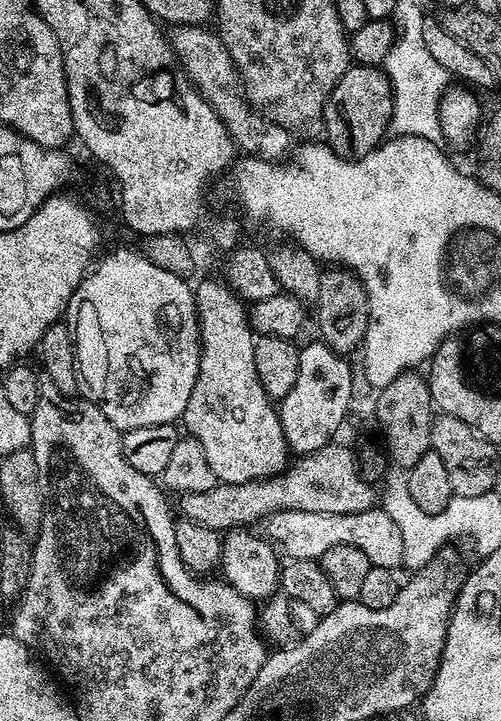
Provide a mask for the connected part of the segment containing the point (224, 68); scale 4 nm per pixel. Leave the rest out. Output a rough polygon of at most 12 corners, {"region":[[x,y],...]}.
{"region":[[182,24],[170,43],[237,149],[283,161],[292,133],[253,108],[215,31]]}

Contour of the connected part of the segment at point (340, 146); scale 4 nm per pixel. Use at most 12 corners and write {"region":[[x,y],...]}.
{"region":[[351,65],[324,108],[324,138],[359,160],[391,129],[383,69]]}

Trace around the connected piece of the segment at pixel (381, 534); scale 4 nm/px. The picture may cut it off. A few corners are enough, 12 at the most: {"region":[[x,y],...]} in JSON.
{"region":[[383,507],[274,512],[267,539],[289,561],[358,546],[374,568],[403,565]]}

